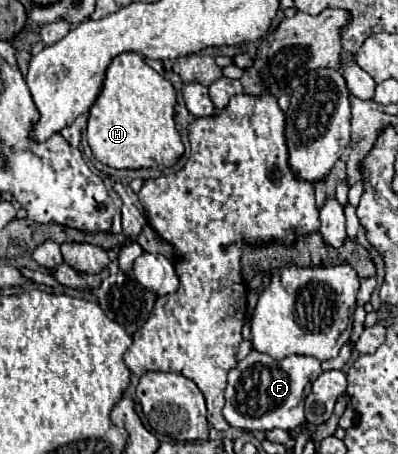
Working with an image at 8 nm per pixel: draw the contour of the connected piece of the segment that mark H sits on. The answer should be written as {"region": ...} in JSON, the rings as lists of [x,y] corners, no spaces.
{"region":[[[138,53],[118,55],[104,79],[104,87],[90,107],[88,145],[94,157],[114,169],[166,169],[184,155],[182,137],[174,121],[176,91]]]}

